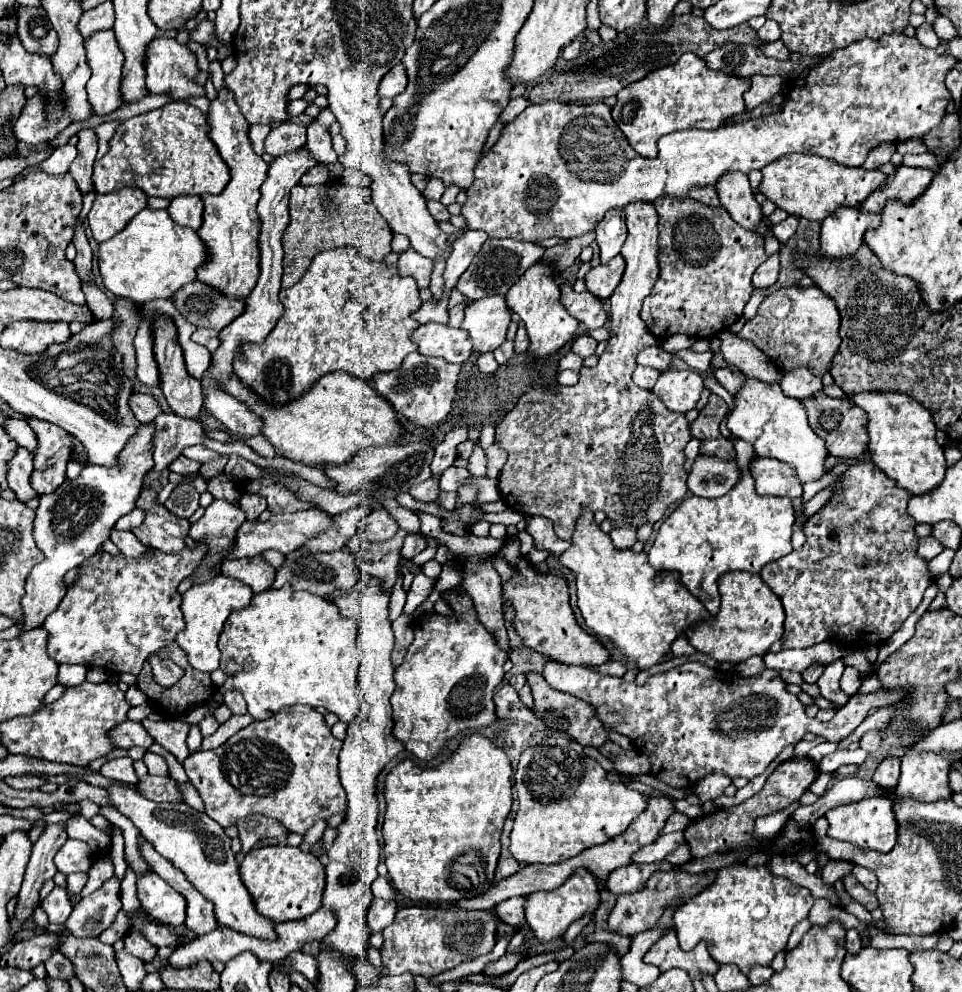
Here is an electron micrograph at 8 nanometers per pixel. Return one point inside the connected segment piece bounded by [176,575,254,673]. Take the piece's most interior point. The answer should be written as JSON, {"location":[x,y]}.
{"location":[206,606]}

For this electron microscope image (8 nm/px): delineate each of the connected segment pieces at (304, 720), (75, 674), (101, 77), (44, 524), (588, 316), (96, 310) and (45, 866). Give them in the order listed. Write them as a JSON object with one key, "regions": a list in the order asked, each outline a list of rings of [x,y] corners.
{"regions":[[[[292,705],[272,715],[268,721],[250,723],[218,749],[192,753],[184,761],[184,769],[204,799],[206,813],[222,827],[230,827],[236,823],[236,819],[250,813],[262,813],[280,821],[288,831],[304,835],[318,819],[330,819],[336,813],[344,813],[348,807],[338,777],[340,747],[342,741],[330,733],[330,727],[324,723],[324,717],[320,713],[308,705]]],[[[58,665],[58,685],[78,685],[86,679],[86,667],[84,665]]],[[[102,29],[100,33],[92,33],[92,37],[84,39],[86,59],[92,69],[92,77],[86,83],[88,103],[92,103],[94,115],[108,115],[114,113],[122,105],[120,97],[120,81],[122,81],[122,65],[124,65],[124,53],[120,53],[120,45],[114,37],[112,29]]],[[[152,421],[140,425],[136,433],[128,439],[124,453],[120,453],[120,469],[104,469],[98,465],[86,465],[74,481],[64,481],[54,493],[40,497],[40,507],[34,519],[34,539],[44,551],[44,561],[34,565],[26,577],[26,593],[22,603],[22,631],[42,627],[44,619],[54,613],[64,599],[66,585],[64,575],[78,567],[82,561],[92,557],[106,539],[110,539],[110,529],[114,523],[130,513],[136,505],[138,493],[146,473],[154,467],[152,461]]],[[[562,285],[562,305],[566,311],[586,325],[588,331],[602,327],[608,321],[608,311],[604,303],[592,293],[576,293],[572,287]]],[[[84,283],[82,291],[86,295],[86,305],[92,309],[96,319],[110,319],[114,315],[114,305],[110,299],[96,287],[96,283]]],[[[50,823],[46,825],[42,837],[34,843],[32,855],[26,867],[24,883],[18,893],[18,907],[14,913],[14,919],[10,921],[12,931],[22,929],[22,923],[32,915],[36,903],[38,903],[38,893],[40,887],[46,879],[52,879],[56,875],[56,865],[54,865],[54,855],[66,841],[66,831],[64,823]]]]}

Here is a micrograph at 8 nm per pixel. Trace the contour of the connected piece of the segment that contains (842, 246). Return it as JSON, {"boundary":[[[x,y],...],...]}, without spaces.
{"boundary":[[[838,207],[822,221],[820,253],[830,259],[842,259],[858,251],[864,233],[880,225],[880,213],[866,213],[858,207]]]}

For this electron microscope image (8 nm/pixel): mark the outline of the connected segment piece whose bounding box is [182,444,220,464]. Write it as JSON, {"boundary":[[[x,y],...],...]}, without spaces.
{"boundary":[[[202,444],[187,447],[182,454],[189,459],[195,460],[201,464],[218,459],[220,455],[211,449],[204,448]]]}

